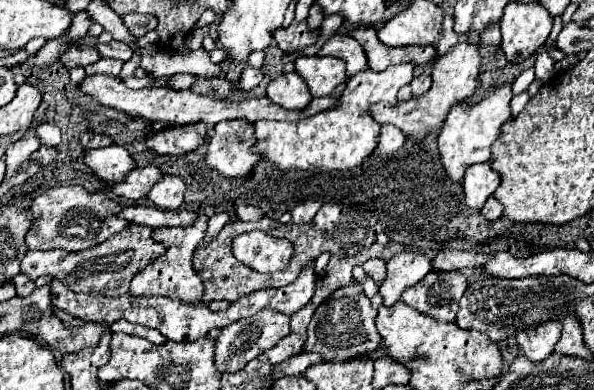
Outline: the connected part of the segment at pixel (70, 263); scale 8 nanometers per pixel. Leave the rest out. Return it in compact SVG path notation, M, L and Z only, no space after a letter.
M128 224L128 228L110 236L110 240L106 240L90 250L28 252L22 260L22 274L32 276L32 280L36 280L42 274L52 274L60 282L64 282L72 292L98 292L102 296L122 296L128 292L130 280L146 264L156 260L162 252L164 252L164 248L160 244L154 244L154 240L152 240L152 228L146 228L142 224Z

